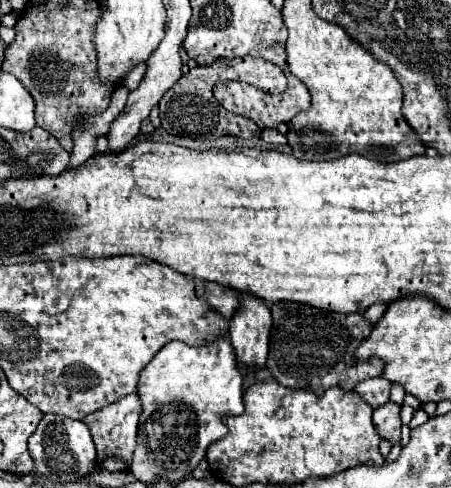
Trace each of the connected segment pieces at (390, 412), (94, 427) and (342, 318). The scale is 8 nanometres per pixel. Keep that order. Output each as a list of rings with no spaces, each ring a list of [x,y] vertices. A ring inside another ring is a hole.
[[[385,402],[383,406],[373,410],[373,424],[381,438],[389,440],[391,444],[399,442],[401,438],[401,418],[399,418],[401,406],[395,402]]]
[[[133,392],[89,416],[83,418],[83,422],[89,426],[91,434],[93,434],[93,442],[97,448],[97,460],[99,464],[109,470],[109,472],[121,472],[127,470],[133,458],[133,450],[137,444],[137,428],[139,428],[139,416],[141,416],[141,400],[139,394]]]
[[[275,302],[271,306],[271,314],[273,330],[267,368],[281,384],[287,384],[289,388],[323,392],[325,388],[341,386],[345,390],[353,390],[359,382],[373,376],[373,364],[377,364],[377,376],[385,368],[385,362],[379,358],[361,360],[355,356],[355,350],[373,328],[373,324],[361,312],[339,314],[297,302]]]

